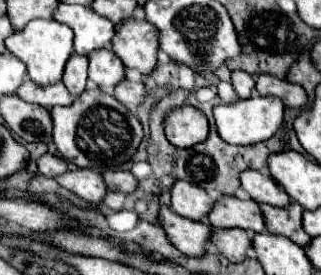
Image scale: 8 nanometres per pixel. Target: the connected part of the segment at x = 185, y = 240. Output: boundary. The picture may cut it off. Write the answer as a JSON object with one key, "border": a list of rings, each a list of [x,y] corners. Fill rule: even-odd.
{"border":[[[161,206],[159,210],[159,224],[167,234],[167,240],[183,254],[187,256],[205,254],[205,244],[209,244],[209,236],[211,236],[209,226],[181,218],[175,212],[171,212],[171,208],[167,206]]]}

